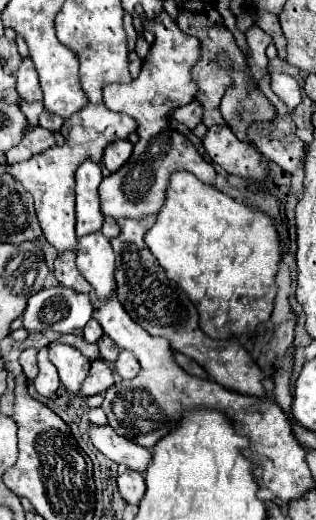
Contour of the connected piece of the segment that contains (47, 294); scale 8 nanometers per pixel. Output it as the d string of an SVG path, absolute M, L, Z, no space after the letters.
M56 285L56 287L48 287L48 289L42 289L40 293L32 295L28 299L28 307L26 307L22 319L24 319L24 329L28 333L56 331L56 333L82 335L82 329L88 323L88 319L92 317L92 311L94 309L92 309L92 303L90 303L88 295L80 295L80 293L74 293L72 289Z

